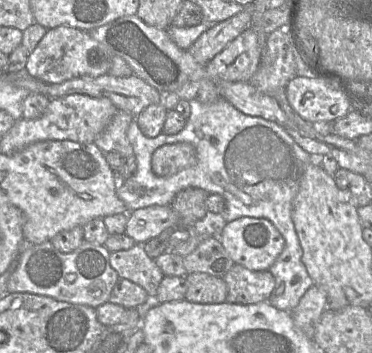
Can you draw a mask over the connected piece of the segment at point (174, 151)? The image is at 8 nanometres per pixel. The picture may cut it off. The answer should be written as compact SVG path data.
M188 142L163 145L152 154L151 167L160 177L172 176L193 166L197 161L196 148Z

